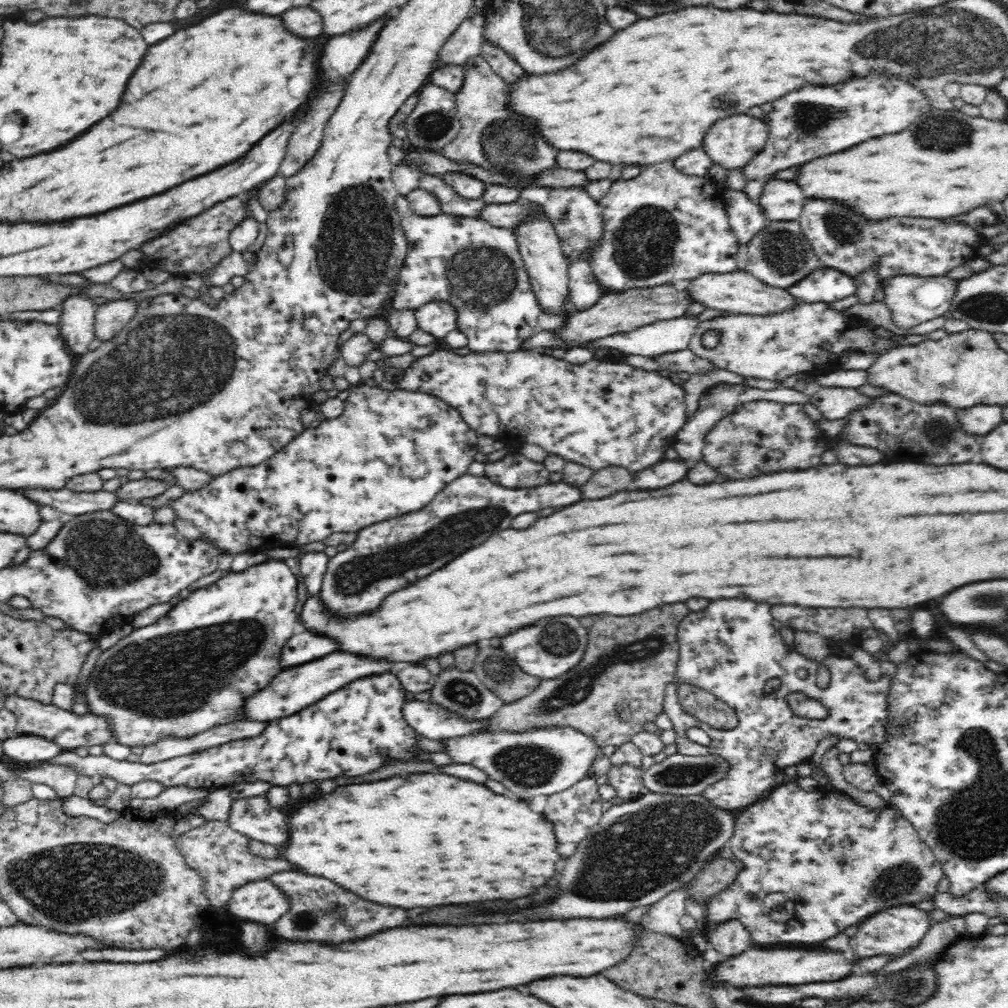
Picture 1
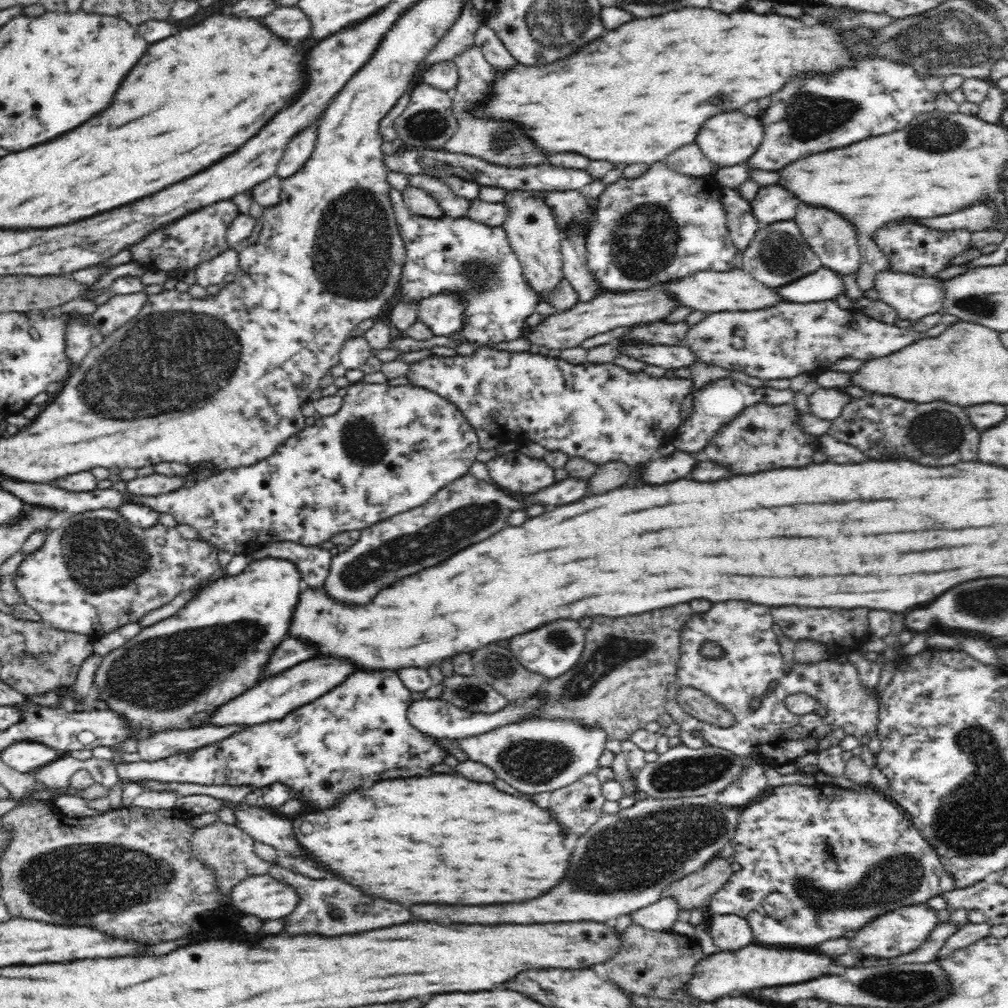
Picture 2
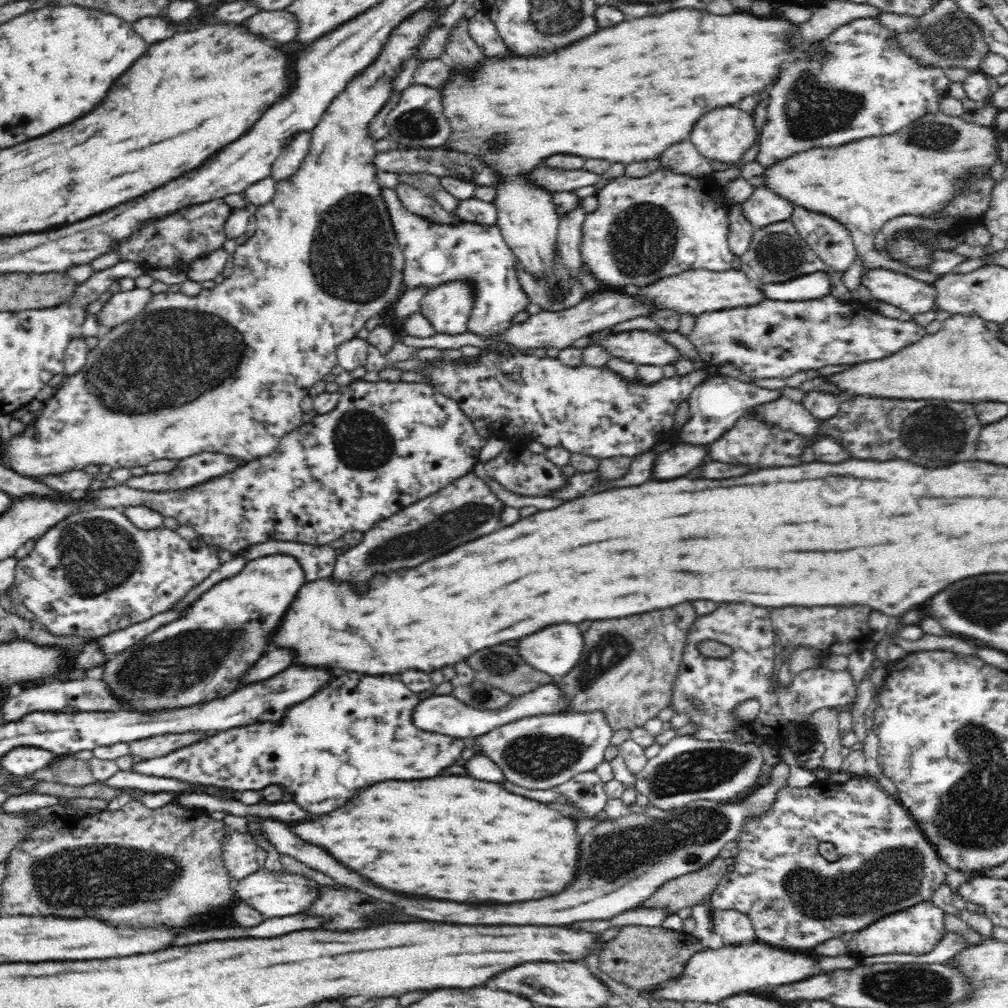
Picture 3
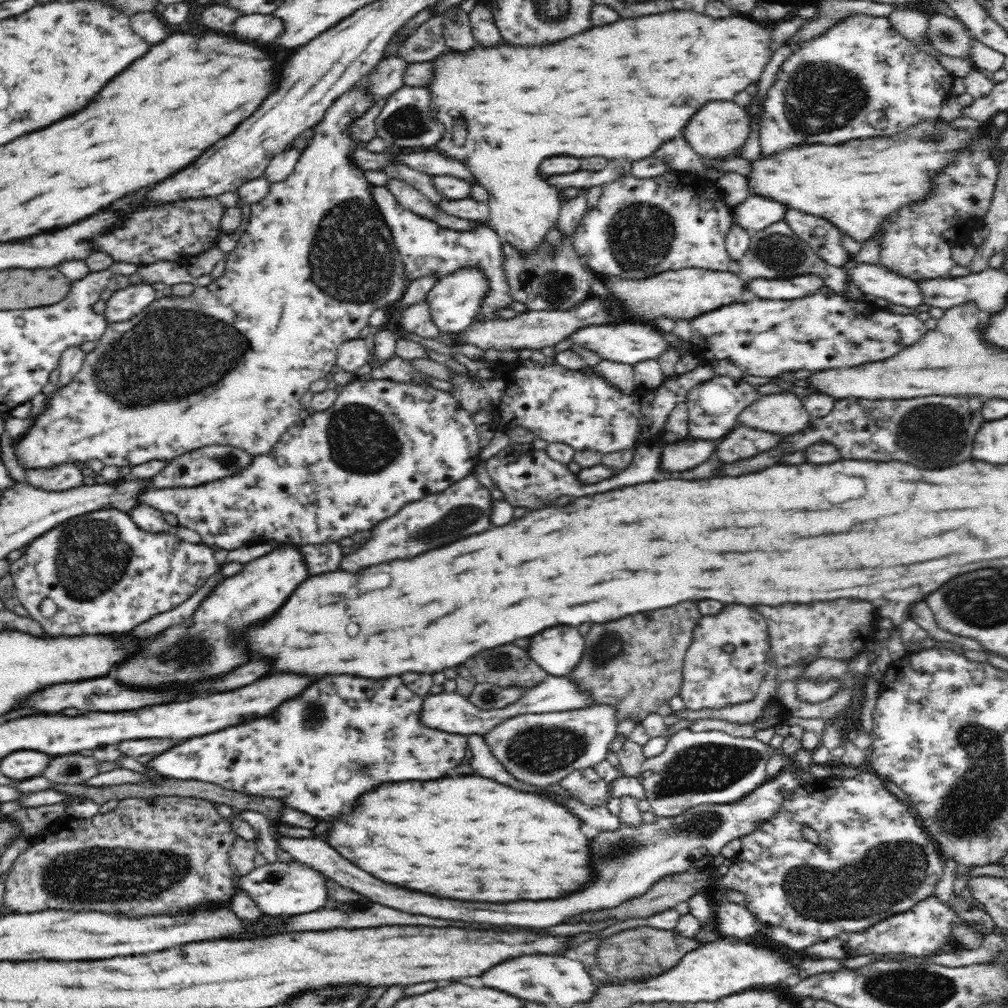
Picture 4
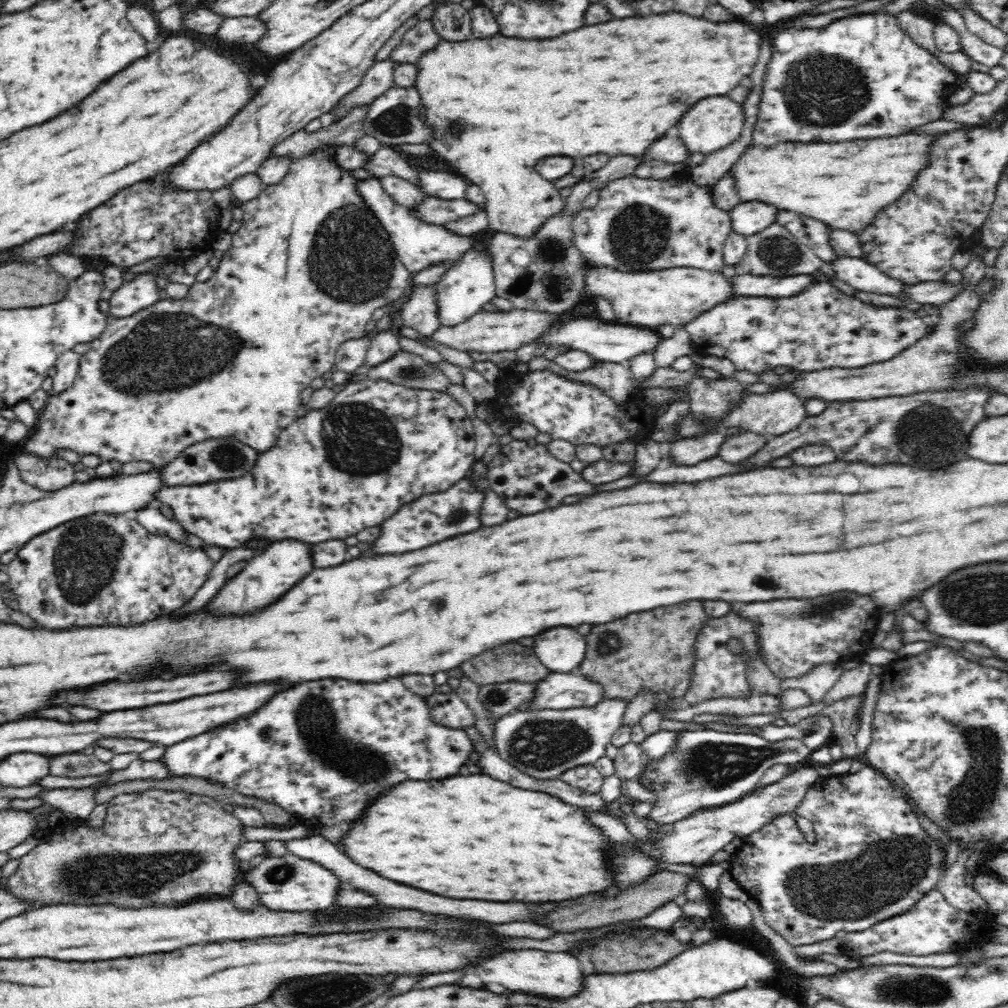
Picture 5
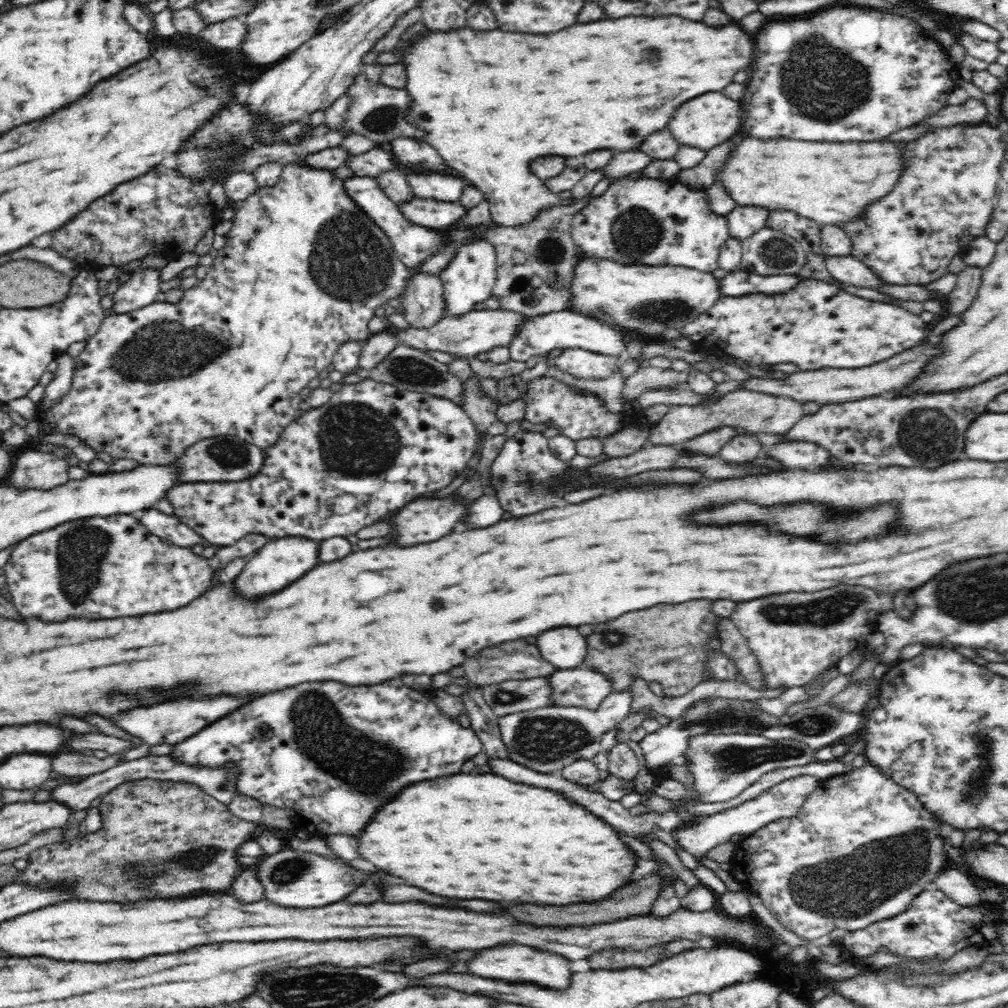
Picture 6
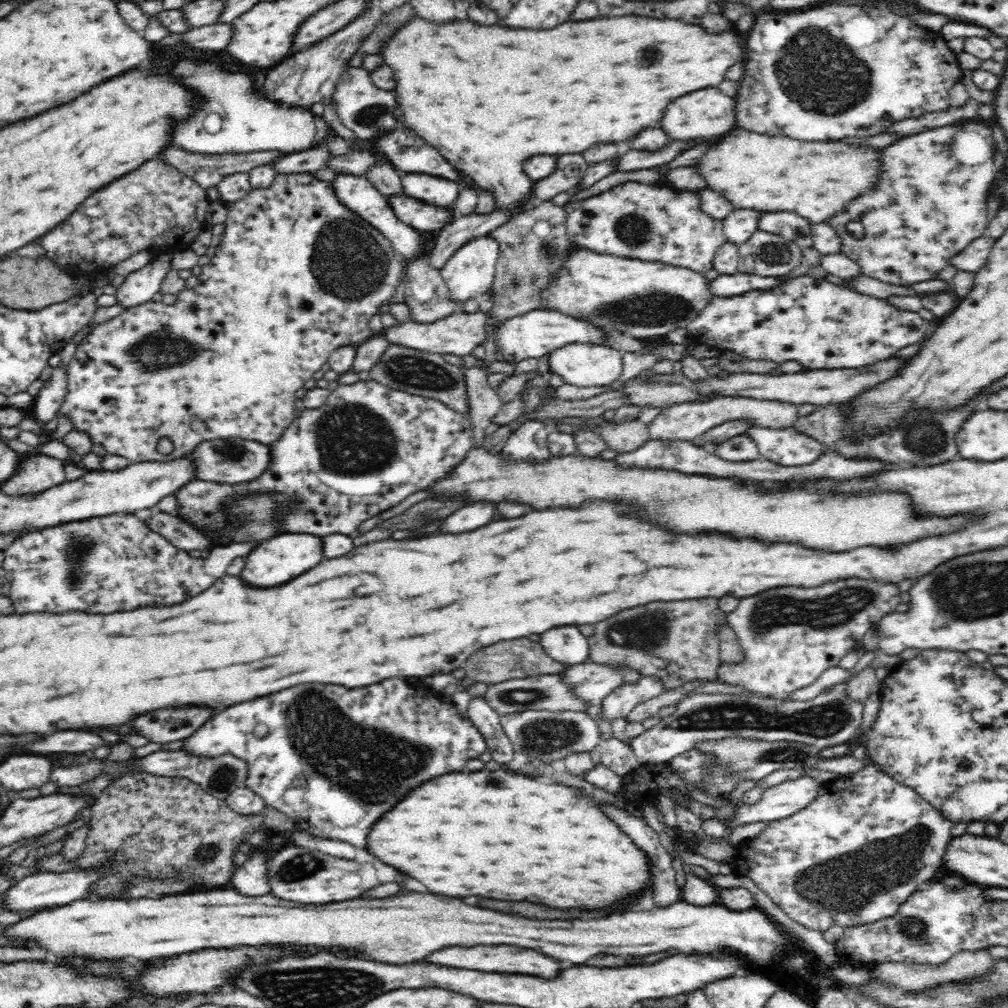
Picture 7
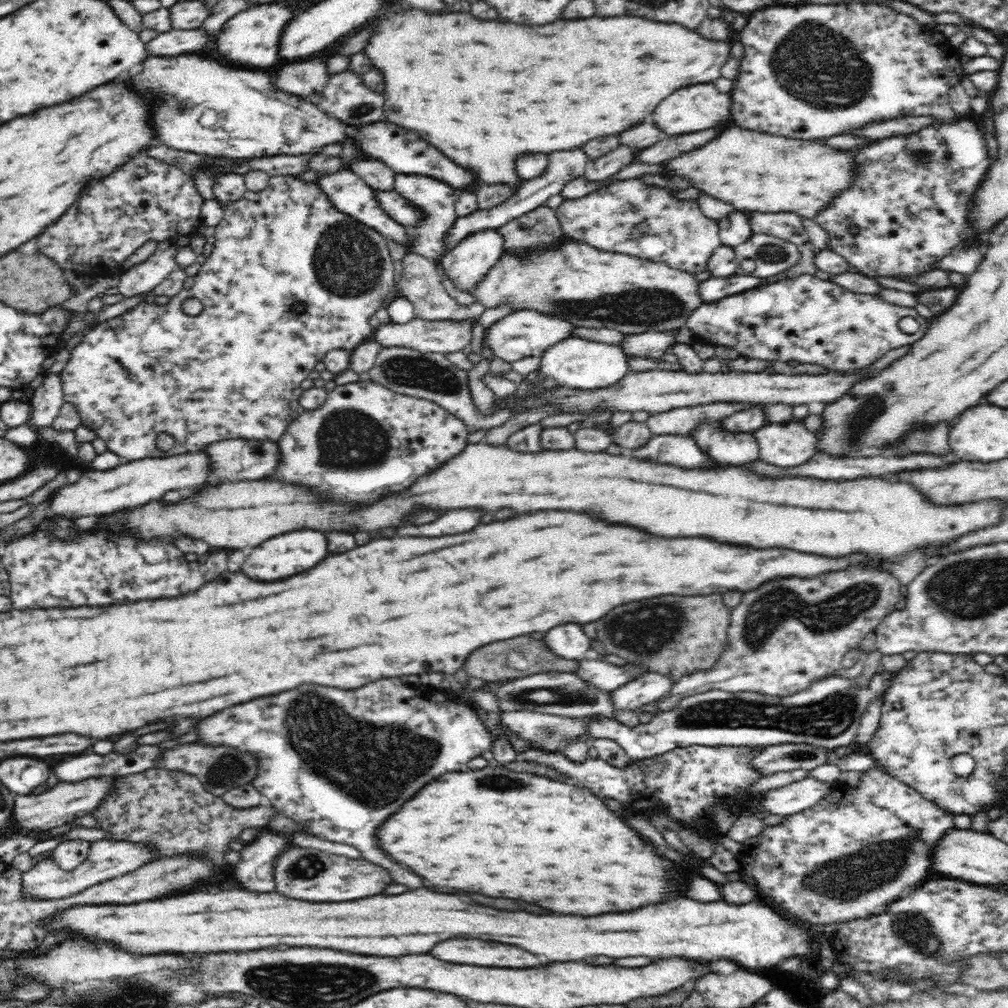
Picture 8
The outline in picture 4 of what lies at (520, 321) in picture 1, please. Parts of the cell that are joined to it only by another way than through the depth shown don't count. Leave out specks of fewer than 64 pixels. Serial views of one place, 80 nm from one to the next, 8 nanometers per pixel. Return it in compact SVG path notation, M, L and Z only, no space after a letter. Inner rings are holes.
M374 185L371 191L373 199L380 207L381 215L389 226L396 249L400 252L405 268L404 273L409 281L422 277L434 277L438 280L460 269L478 267L484 278L488 279L488 292L484 294L482 304L474 316L476 323L501 319L498 311L511 308L511 305L517 301L511 295L511 285L505 275L504 242L496 230L482 223L470 230L444 228L434 221L405 209L388 190L388 187Z

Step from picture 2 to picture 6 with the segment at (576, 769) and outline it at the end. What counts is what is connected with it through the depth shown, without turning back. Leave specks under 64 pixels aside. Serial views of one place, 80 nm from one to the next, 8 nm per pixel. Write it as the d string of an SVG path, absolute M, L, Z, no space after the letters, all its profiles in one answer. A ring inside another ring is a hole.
M616 691L610 693L598 708L592 708L592 710L584 707L546 706L502 716L499 718L498 728L500 735L502 735L502 741L504 741L504 747L507 748L506 758L542 774L560 774L560 771L566 768L567 764L572 764L572 761L592 760L598 753L604 752L600 746L603 736L615 730L618 724L622 724L629 716L631 702L632 693L630 691Z

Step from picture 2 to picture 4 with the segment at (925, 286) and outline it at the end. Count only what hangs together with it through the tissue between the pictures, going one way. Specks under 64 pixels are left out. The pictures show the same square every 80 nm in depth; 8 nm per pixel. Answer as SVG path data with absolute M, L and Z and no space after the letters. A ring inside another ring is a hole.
M852 260L844 266L851 281L864 292L884 298L891 304L901 304L914 310L925 304L918 281L906 278L881 264L856 263Z

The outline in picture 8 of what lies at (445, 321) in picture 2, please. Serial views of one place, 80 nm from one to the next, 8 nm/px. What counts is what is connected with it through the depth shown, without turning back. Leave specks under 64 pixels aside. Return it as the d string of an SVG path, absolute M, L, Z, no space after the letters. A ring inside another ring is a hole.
M497 229L476 232L442 256L442 270L458 290L471 294L503 255L503 245Z

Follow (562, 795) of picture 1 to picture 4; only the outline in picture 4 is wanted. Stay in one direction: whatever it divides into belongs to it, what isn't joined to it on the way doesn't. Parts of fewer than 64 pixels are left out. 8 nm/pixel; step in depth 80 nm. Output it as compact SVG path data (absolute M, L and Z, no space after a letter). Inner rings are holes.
M593 768L571 772L559 786L586 806L597 807L612 802L608 801L607 782Z

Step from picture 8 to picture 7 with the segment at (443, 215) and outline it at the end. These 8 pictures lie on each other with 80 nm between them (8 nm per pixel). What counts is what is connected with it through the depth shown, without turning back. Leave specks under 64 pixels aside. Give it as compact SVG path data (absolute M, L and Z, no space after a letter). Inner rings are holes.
M406 173L403 176L402 186L406 195L428 204L454 209L461 190L456 182L421 173Z

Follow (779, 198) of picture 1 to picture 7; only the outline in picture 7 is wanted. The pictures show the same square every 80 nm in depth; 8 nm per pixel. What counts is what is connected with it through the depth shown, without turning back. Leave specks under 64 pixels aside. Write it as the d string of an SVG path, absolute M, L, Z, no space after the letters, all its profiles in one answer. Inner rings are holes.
M735 208L726 218L723 218L724 237L727 242L736 245L749 240L758 230L760 210Z

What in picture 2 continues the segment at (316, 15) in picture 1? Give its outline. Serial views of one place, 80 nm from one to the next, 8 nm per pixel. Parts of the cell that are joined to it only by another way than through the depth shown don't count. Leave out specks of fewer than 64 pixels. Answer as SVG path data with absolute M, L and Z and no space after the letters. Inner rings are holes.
M280 6L262 18L272 32L290 44L299 44L311 36L313 26L310 17L297 6Z

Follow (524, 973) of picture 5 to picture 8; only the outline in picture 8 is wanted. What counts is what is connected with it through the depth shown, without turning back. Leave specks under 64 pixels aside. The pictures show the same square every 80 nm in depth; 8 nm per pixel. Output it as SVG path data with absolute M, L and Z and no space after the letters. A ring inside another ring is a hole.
M446 940L444 944L438 944L432 954L436 952L438 960L452 962L452 964L472 964L472 966L490 966L490 968L534 968L542 966L538 956L516 948L508 944L488 944L482 940Z

